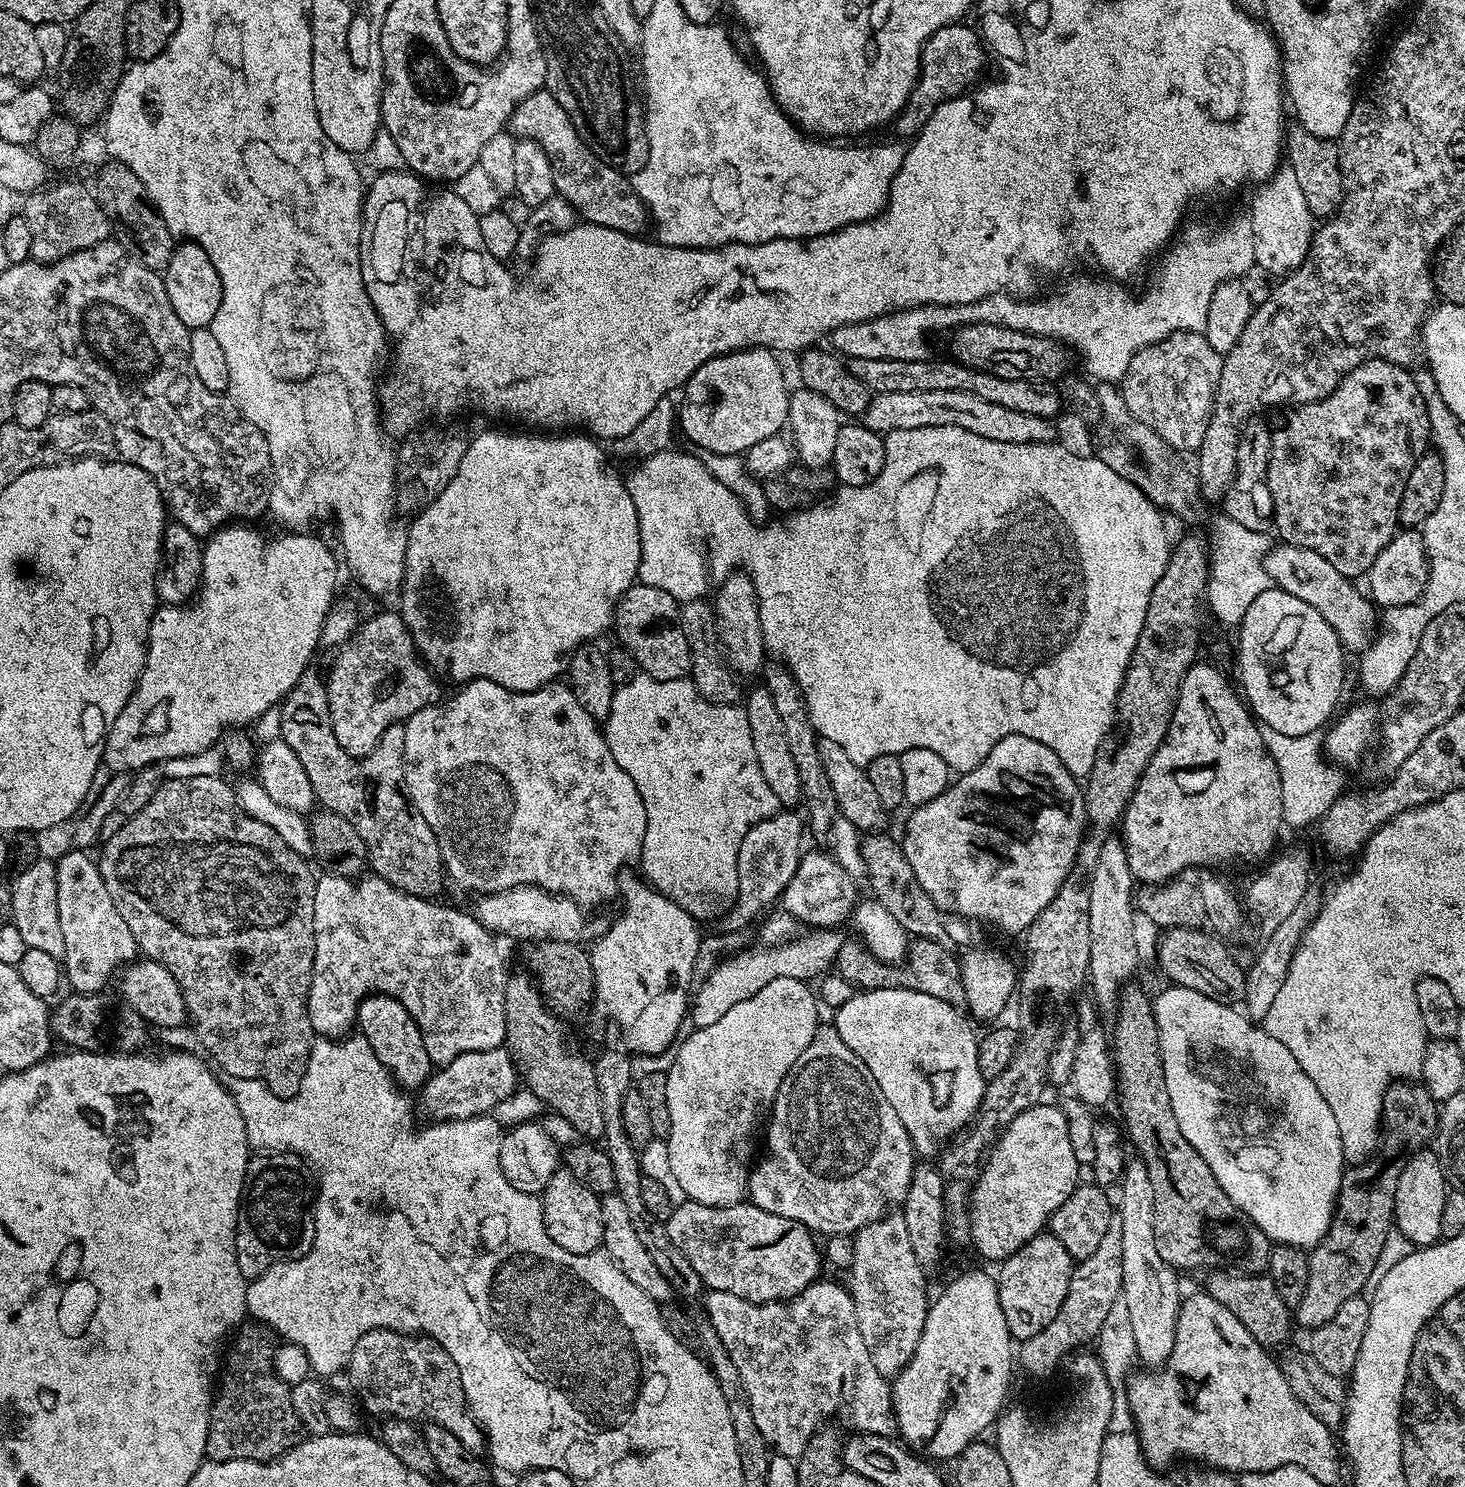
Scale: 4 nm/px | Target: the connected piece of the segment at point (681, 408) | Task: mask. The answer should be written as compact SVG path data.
M743 348L741 352L727 352L698 366L682 389L684 401L680 400L678 404L679 431L684 431L690 443L716 456L737 457L747 454L754 442L777 435L788 422L790 387L784 381L783 366L776 360L779 360L777 353L767 348Z

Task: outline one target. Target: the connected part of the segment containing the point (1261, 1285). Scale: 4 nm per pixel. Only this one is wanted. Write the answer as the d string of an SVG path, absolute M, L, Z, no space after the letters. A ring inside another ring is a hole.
M1212 1270L1207 1273L1207 1276L1208 1295L1222 1302L1222 1306L1226 1306L1226 1310L1230 1310L1234 1318L1238 1318L1238 1322L1242 1322L1242 1326L1246 1326L1246 1330L1250 1330L1250 1334L1254 1334L1254 1338L1265 1348L1275 1349L1275 1344L1282 1343L1287 1338L1288 1331L1294 1328L1293 1313L1286 1306L1286 1302L1282 1302L1274 1282L1267 1274Z

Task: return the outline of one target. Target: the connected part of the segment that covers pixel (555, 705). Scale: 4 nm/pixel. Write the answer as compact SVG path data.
M470 680L457 692L460 693L448 701L445 699L428 708L419 708L403 723L406 730L404 791L418 814L430 822L430 830L434 830L434 838L438 838L438 846L442 850L445 873L451 879L453 876L462 887L469 888L472 894L534 886L553 892L555 896L569 896L581 906L604 904L611 896L615 897L620 873L631 865L628 864L631 860L633 863L639 857L642 850L642 842L646 838L646 806L630 774L614 762L614 754L610 754L610 746L598 721L582 710L571 687L564 682L553 682L533 692L515 692L506 690L506 686L498 686L498 682L493 680Z

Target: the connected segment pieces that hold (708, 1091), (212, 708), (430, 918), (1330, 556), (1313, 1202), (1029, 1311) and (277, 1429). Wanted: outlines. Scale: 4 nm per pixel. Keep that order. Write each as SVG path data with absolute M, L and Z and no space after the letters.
M774 978L774 982L766 982L758 994L738 1002L738 1006L730 1006L718 1022L689 1031L689 1036L685 1035L679 1041L676 1057L666 1068L664 1108L668 1112L666 1139L670 1150L670 1170L674 1170L674 1178L678 1178L687 1199L721 1208L739 1204L747 1197L756 1127L760 1119L762 1124L766 1113L775 1104L786 1074L790 1074L798 1058L802 1058L802 1050L810 1046L816 1029L822 1024L820 1012L816 1009L817 993L808 988L811 987L798 978Z
M225 526L218 532L213 532L210 539L203 545L204 550L204 575L200 581L198 589L198 595L191 602L185 602L182 604L169 604L167 606L157 607L156 612L152 615L152 621L150 622L150 630L148 631L148 653L144 659L144 669L140 672L140 677L136 683L136 689L130 694L130 698L126 702L126 706L122 706L122 714L118 714L118 718L114 718L112 728L108 732L108 737L104 739L104 758L103 763L107 764L116 774L128 774L133 770L139 768L147 768L155 765L159 762L165 762L168 759L176 759L179 756L188 756L198 754L200 751L204 751L207 748L213 747L229 731L229 729L236 730L241 726L240 724L248 724L251 720L256 720L259 716L264 716L272 707L275 709L277 705L283 701L284 697L288 695L298 681L305 679L306 673L304 672L308 668L308 663L312 660L312 655L316 652L316 647L321 647L322 637L320 631L322 630L322 622L326 618L328 608L333 602L336 592L336 560L332 557L332 552L319 540L318 537L312 536L313 534L284 534L288 536L267 536L264 532L259 532L256 526Z
M324 874L324 875L321 875L321 876L320 876L320 877L319 877L319 879L317 879L317 881L316 881L316 889L315 889L315 890L314 890L314 934L315 934L315 935L316 935L316 945L315 945L315 946L314 946L314 962L313 962L313 963L312 963L312 981L311 981L311 982L310 982L310 986L309 986L309 987L308 987L308 1017L309 1017L309 1018L310 1018L310 1022L311 1022L311 1023L312 1023L312 1031L313 1031L313 1033L315 1033L315 1035L316 1035L316 1036L317 1036L317 1037L320 1037L320 1038L343 1038L343 1037L345 1037L345 1036L347 1036L347 1035L349 1035L349 1033L351 1033L351 1032L352 1032L352 1031L353 1031L353 1028L354 1028L354 1025L355 1025L355 1022L356 1022L356 1010L357 1010L357 1008L358 1008L358 1006L359 1006L359 1005L360 1005L360 1002L361 1002L361 1000L363 1000L363 999L364 999L364 997L365 997L365 996L370 996L370 995L373 995L373 994L383 994L383 995L386 995L386 996L392 996L392 997L393 997L393 998L395 998L395 1000L397 1000L397 1001L398 1001L398 1002L402 1002L402 1006L406 1006L406 1010L407 1010L407 1011L408 1011L408 1013L409 1013L409 1014L410 1014L410 1018L414 1018L414 1022L415 1022L415 1023L416 1023L416 1025L417 1025L417 1026L418 1026L418 1030L422 1030L422 1042L426 1042L426 1054L430 1054L430 1058L431 1058L431 1059L432 1059L432 1062L433 1062L433 1065L436 1065L436 1066L439 1066L439 1065L441 1065L441 1064L449 1064L449 1063L450 1063L450 1062L454 1062L454 1058L458 1058L458 1054L466 1054L466 1053L467 1053L467 1052L473 1052L473 1051L474 1051L474 1050L490 1050L490 1049L491 1049L491 1048L498 1048L498 1047L501 1047L501 1045L503 1045L503 1044L504 1044L504 1043L505 1043L505 1038L504 1038L504 1035L505 1035L505 1034L506 1034L506 1012L505 1012L505 1011L504 1011L504 1009L503 1009L503 1002L504 1002L504 995L505 995L505 994L506 994L506 982L507 982L507 981L508 981L508 977L509 977L509 975L510 975L510 972L509 972L509 969L508 969L508 970L506 970L506 969L504 969L504 956L503 956L503 954L502 954L502 953L500 953L500 948L499 948L499 946L498 946L498 945L496 945L496 940L497 940L497 937L496 937L496 936L495 936L495 935L493 935L493 933L491 933L491 932L489 932L489 931L488 931L488 929L487 929L487 928L484 928L484 927L482 927L482 926L481 926L481 925L480 925L480 924L479 924L479 923L478 923L478 922L477 922L477 920L476 920L476 917L475 917L475 915L472 915L472 914L469 914L469 913L468 913L468 916L467 916L467 914L466 914L466 913L464 913L464 912L459 912L459 910L458 910L458 909L456 909L456 908L447 908L447 906L446 906L446 905L444 905L444 904L436 904L436 903L440 903L440 902L433 902L433 901L432 901L432 900L419 900L419 898L418 898L418 897L416 897L416 896L408 896L408 895L406 895L406 893L405 893L405 892L400 892L400 891L399 891L399 890L398 890L398 889L396 889L396 888L395 888L395 886L393 886L393 884L391 884L391 883L390 883L390 882L386 882L386 881L385 881L385 880L383 880L383 879L382 879L382 877L380 877L380 876L377 876L377 875L375 875L375 874L368 874L368 875L365 875L365 876L364 876L364 877L363 877L363 878L353 878L353 877L350 877L350 876L332 876L332 875L325 875L325 874Z
M1368 360L1365 364L1358 365L1350 370L1342 378L1342 382L1331 392L1326 399L1313 404L1302 404L1293 407L1280 421L1276 428L1271 429L1272 449L1270 450L1270 462L1268 463L1268 485L1272 495L1272 519L1274 532L1280 535L1279 539L1285 544L1302 546L1306 550L1314 550L1314 554L1322 554L1338 574L1349 578L1363 577L1368 568L1382 554L1382 550L1391 542L1401 527L1400 503L1402 502L1402 490L1406 490L1406 478L1410 470L1416 465L1418 450L1424 450L1430 444L1430 429L1426 418L1425 393L1416 385L1416 380L1411 376L1407 367L1391 364L1388 360Z
M1167 986L1160 993L1155 993L1152 1009L1154 1010L1154 1022L1158 1026L1158 1046L1162 1058L1162 1070L1166 1078L1166 1094L1170 1094L1170 1106L1174 1106L1174 1118L1178 1118L1178 1130L1198 1154L1210 1166L1214 1178L1218 1178L1218 1186L1226 1190L1226 1198L1234 1202L1239 1212L1249 1216L1250 1219L1266 1234L1269 1241L1277 1244L1289 1244L1295 1248L1311 1250L1316 1243L1328 1233L1328 1227L1332 1224L1332 1217L1336 1210L1336 1195L1340 1189L1340 1183L1346 1171L1346 1161L1342 1150L1342 1138L1338 1134L1338 1124L1334 1122L1334 1113L1331 1112L1326 1098L1314 1082L1298 1066L1298 1058L1278 1042L1278 1038L1270 1038L1267 1027L1259 1023L1253 1023L1239 1007L1231 1003L1206 998L1206 994L1198 994L1198 990L1186 990L1175 986Z
M1051 1234L1036 1236L1026 1246L1019 1248L1013 1256L1007 1256L999 1265L1000 1274L996 1280L998 1300L1006 1318L1006 1326L1013 1341L1023 1342L1034 1338L1050 1326L1054 1314L1066 1298L1070 1286L1074 1261L1072 1255Z
M248 1322L235 1336L232 1349L222 1360L204 1455L208 1460L272 1460L297 1444L302 1432L300 1417L292 1406L289 1385L273 1371L274 1344L268 1341L269 1329L259 1322Z

